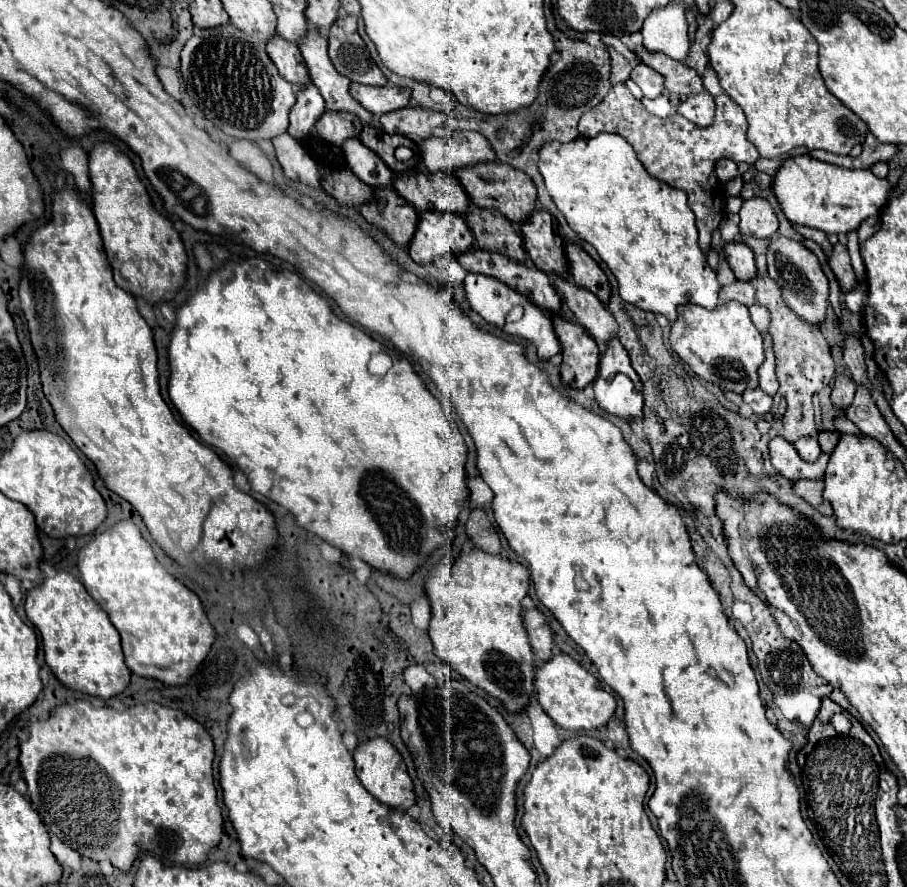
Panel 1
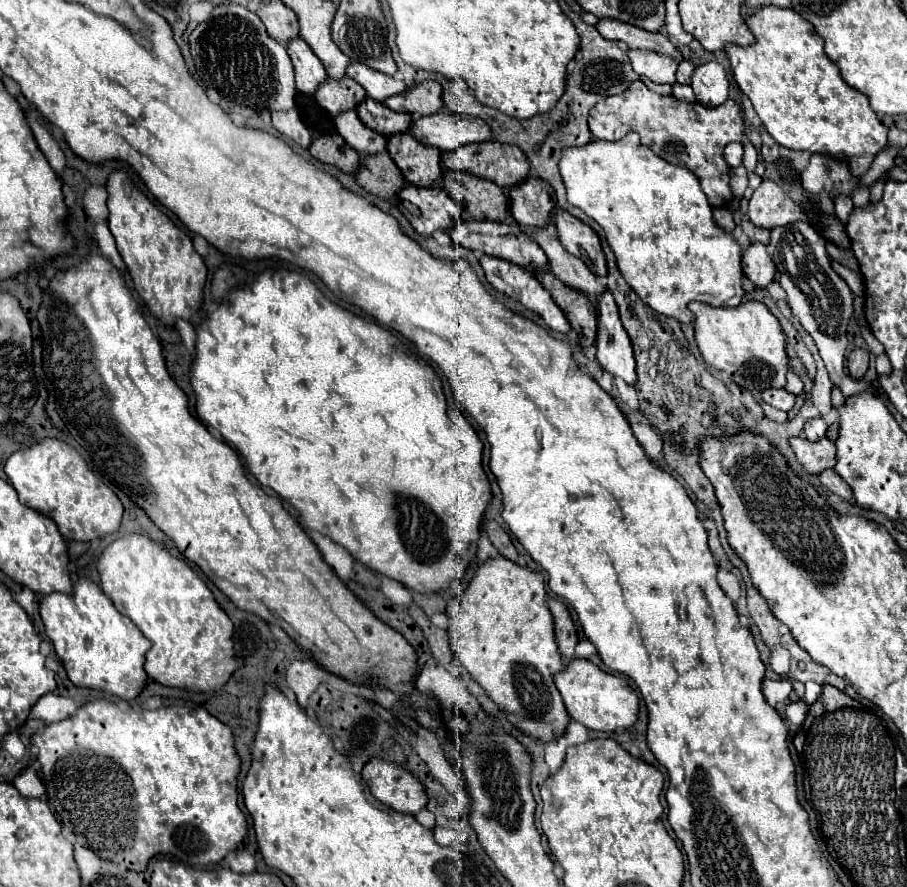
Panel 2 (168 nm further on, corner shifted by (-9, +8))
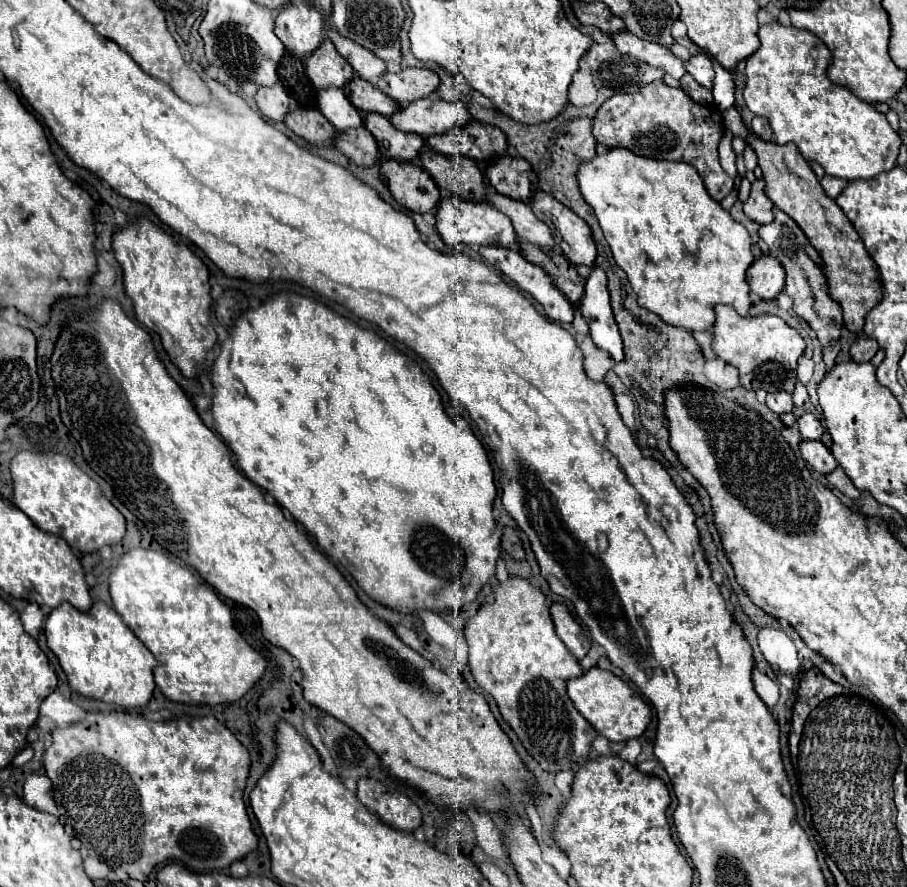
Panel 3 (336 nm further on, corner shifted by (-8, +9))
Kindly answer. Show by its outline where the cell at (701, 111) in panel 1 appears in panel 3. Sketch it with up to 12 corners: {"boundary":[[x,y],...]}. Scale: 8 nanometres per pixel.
{"boundary":[[694,54],[684,66],[698,84],[712,90],[714,64]]}

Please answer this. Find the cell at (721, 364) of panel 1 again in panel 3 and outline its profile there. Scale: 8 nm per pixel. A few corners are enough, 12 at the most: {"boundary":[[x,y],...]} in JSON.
{"boundary":[[716,306],[712,350],[746,390],[792,392],[802,336]]}

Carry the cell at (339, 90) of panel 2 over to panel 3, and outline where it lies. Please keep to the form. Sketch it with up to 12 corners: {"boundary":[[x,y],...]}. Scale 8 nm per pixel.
{"boundary":[[324,40],[306,58],[316,90],[344,88],[352,66]]}

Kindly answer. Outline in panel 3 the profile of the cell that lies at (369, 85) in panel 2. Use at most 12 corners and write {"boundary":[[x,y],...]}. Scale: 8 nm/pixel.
{"boundary":[[330,28],[330,40],[354,72],[370,84],[386,74],[386,62]]}

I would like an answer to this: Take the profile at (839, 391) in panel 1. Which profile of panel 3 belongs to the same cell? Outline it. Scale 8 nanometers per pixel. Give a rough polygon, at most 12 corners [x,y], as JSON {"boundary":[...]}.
{"boundary":[[860,334],[850,348],[854,362],[870,362],[878,342]]}

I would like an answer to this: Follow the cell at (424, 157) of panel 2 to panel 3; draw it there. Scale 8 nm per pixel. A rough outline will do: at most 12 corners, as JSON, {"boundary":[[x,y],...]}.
{"boundary":[[380,114],[364,122],[382,158],[412,162],[424,146],[422,136],[394,128]]}

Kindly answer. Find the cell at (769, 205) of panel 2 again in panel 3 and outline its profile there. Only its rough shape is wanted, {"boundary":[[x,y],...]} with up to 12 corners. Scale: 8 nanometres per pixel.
{"boundary":[[756,180],[744,214],[758,222],[774,220],[774,204],[764,194],[764,180]]}

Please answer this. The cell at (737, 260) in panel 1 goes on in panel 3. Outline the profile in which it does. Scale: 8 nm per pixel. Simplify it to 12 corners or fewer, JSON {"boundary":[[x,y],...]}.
{"boundary":[[762,254],[750,264],[746,280],[762,300],[784,288],[782,264]]}

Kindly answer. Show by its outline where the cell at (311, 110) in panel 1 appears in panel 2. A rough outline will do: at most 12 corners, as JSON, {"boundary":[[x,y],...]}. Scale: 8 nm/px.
{"boundary":[[301,39],[287,43],[295,85],[313,95],[327,77],[323,63]]}

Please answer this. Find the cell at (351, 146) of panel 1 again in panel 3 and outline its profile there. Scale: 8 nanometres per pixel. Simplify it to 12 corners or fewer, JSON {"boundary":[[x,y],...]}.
{"boundary":[[342,90],[318,92],[320,112],[338,132],[364,126]]}

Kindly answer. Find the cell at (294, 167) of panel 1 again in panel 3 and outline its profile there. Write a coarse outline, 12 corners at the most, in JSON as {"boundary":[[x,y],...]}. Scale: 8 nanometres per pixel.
{"boundary":[[282,86],[258,90],[260,112],[284,122],[290,98]]}

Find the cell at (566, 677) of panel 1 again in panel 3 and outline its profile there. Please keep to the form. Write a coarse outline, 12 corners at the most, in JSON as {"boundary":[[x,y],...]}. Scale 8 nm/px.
{"boundary":[[592,666],[566,682],[576,710],[614,742],[640,736],[650,706]]}

